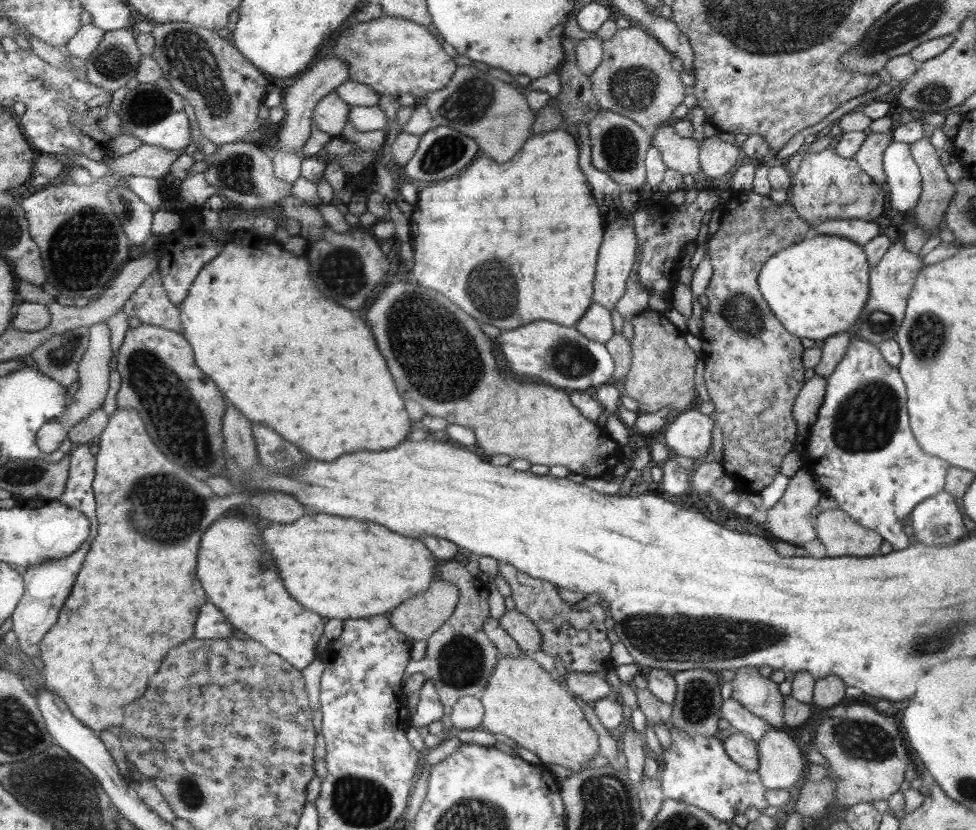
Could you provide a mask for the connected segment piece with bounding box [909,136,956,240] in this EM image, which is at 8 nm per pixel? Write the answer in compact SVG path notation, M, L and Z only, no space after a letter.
M924 136L915 143L909 148L921 172L922 192L914 211L918 227L928 240L937 234L937 226L945 218L946 209L956 194L956 187L947 179L947 172L940 162L941 154L930 144L930 138Z

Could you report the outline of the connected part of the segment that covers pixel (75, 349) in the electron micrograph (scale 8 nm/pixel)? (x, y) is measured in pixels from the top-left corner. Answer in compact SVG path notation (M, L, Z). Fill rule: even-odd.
M89 328L53 334L31 352L38 368L62 386L69 387L78 378L77 366L89 345Z

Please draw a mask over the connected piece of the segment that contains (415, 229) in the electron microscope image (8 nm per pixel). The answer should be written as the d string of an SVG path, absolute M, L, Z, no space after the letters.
M561 127L550 132L533 133L522 146L522 150L506 164L496 164L488 156L480 156L456 178L420 188L415 205L409 209L408 213L408 231L414 249L414 268L412 269L414 282L422 287L431 288L436 293L444 294L456 306L460 306L466 314L474 316L478 322L494 324L500 330L520 328L532 320L550 320L562 326L575 327L593 303L593 282L605 229L605 221L601 212L598 212L599 206L592 196L592 188L588 186L588 180L578 166L578 154L579 139L573 131Z

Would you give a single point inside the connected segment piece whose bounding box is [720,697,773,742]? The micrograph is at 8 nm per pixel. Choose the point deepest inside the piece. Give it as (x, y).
(742, 720)

